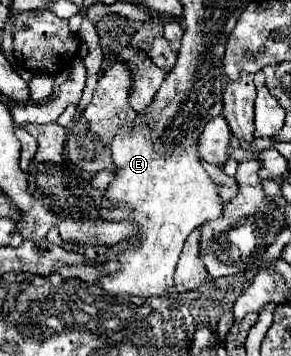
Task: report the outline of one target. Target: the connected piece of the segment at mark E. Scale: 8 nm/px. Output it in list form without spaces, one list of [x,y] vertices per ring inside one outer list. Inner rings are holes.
[[[142,112],[142,120],[138,124],[134,124],[128,114],[120,114],[120,118],[122,128],[110,144],[112,160],[118,170],[104,196],[130,206],[130,218],[138,222],[138,236],[142,236],[142,242],[140,248],[132,252],[120,252],[118,260],[122,270],[100,278],[100,286],[112,296],[166,296],[168,288],[174,284],[174,268],[188,234],[204,222],[220,218],[224,202],[218,194],[216,182],[202,166],[198,144],[176,154],[158,154],[152,144],[152,126],[156,126],[156,116]]]

